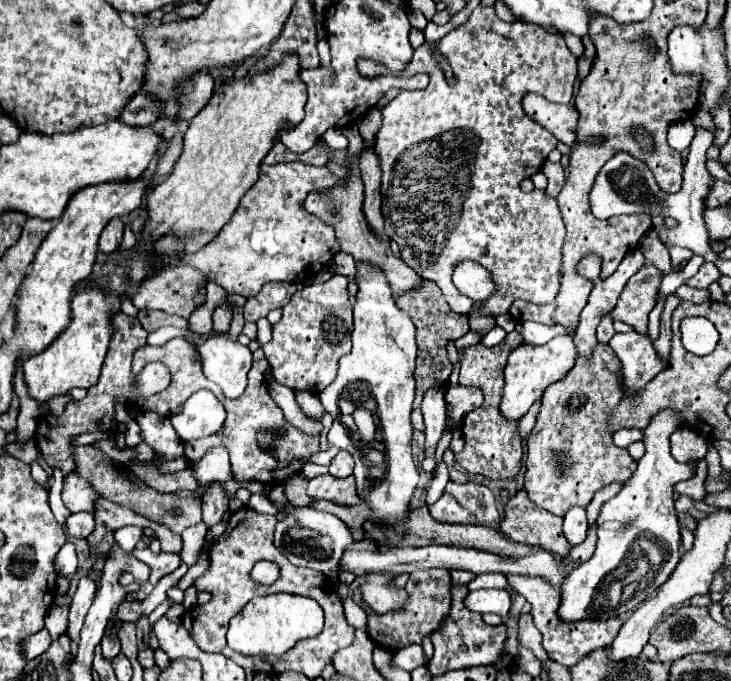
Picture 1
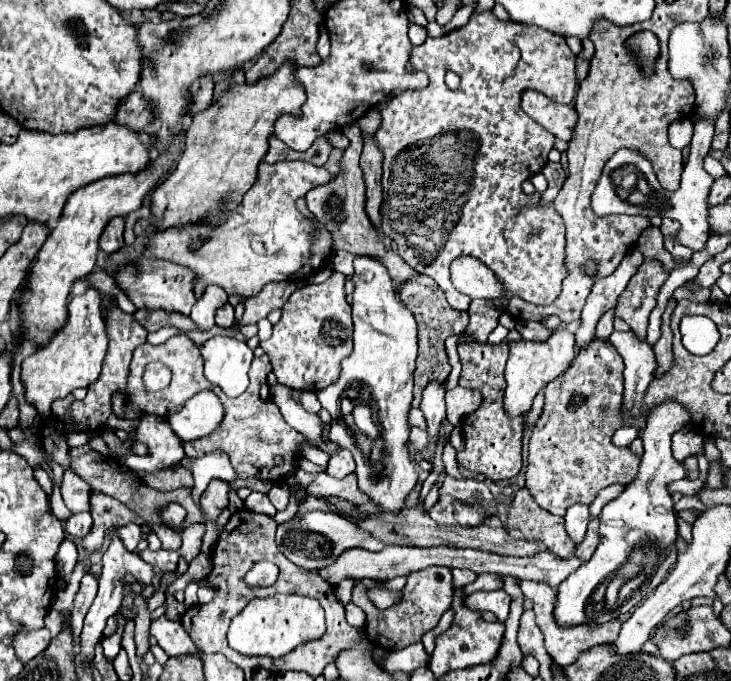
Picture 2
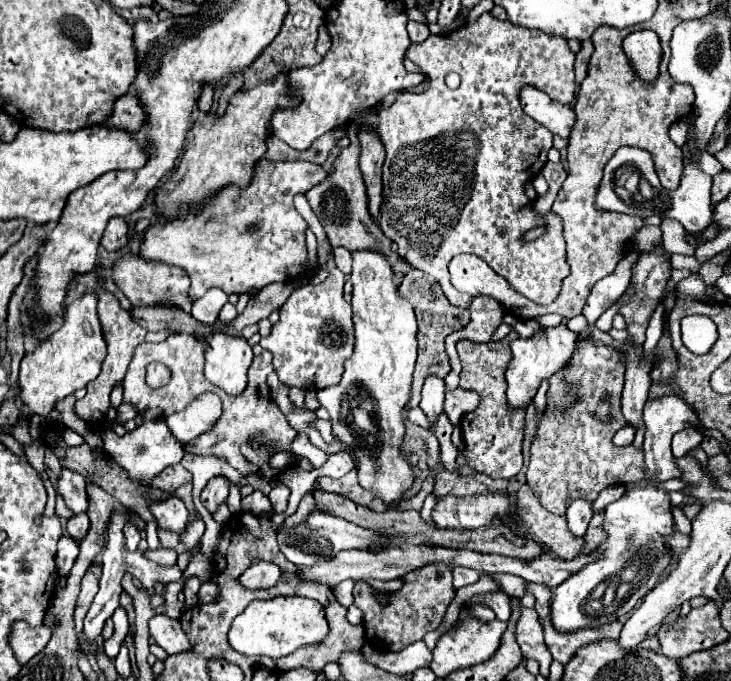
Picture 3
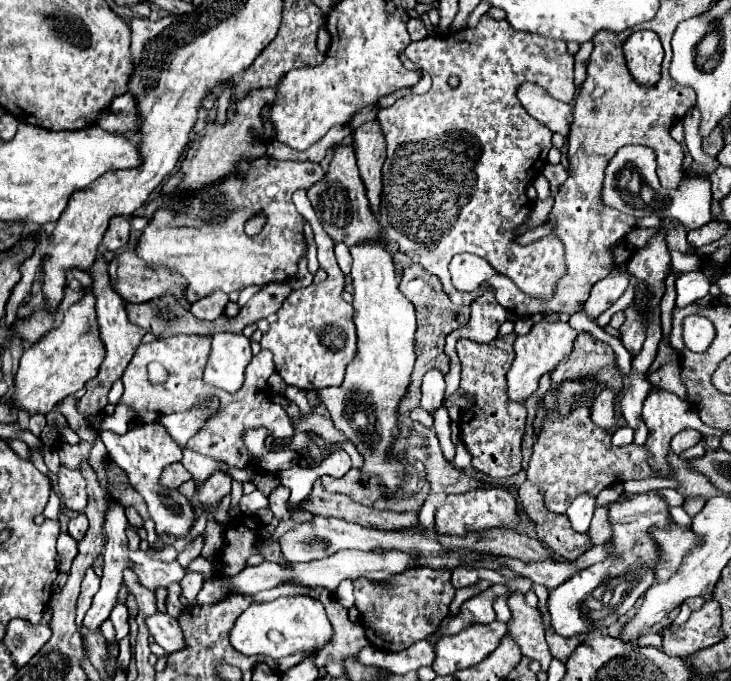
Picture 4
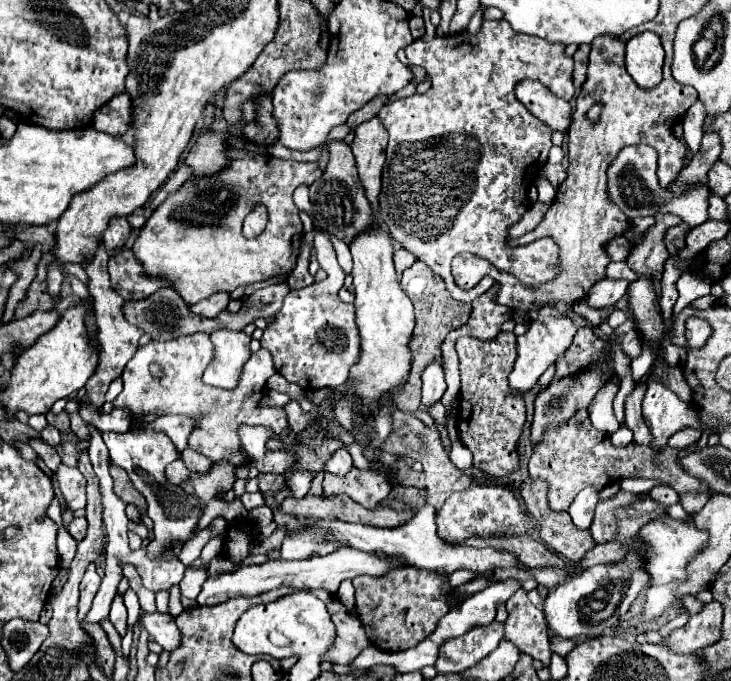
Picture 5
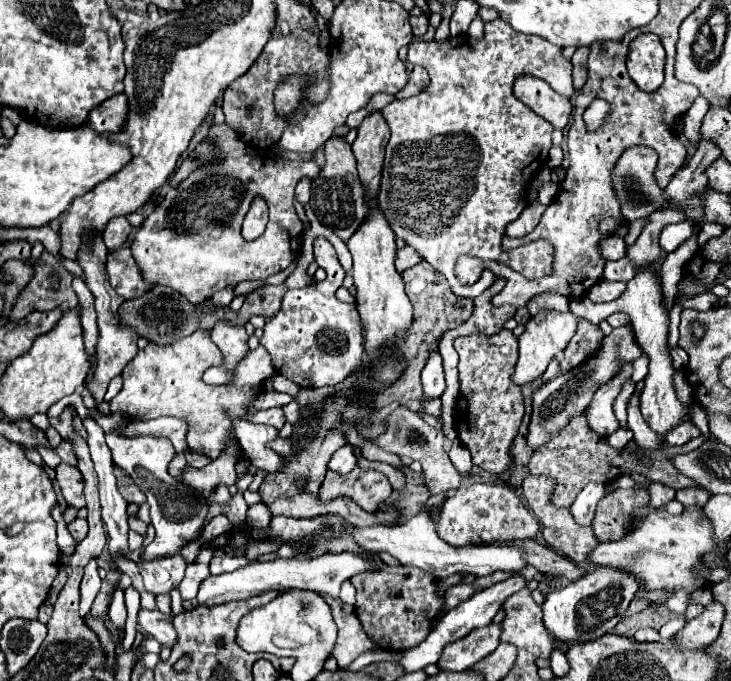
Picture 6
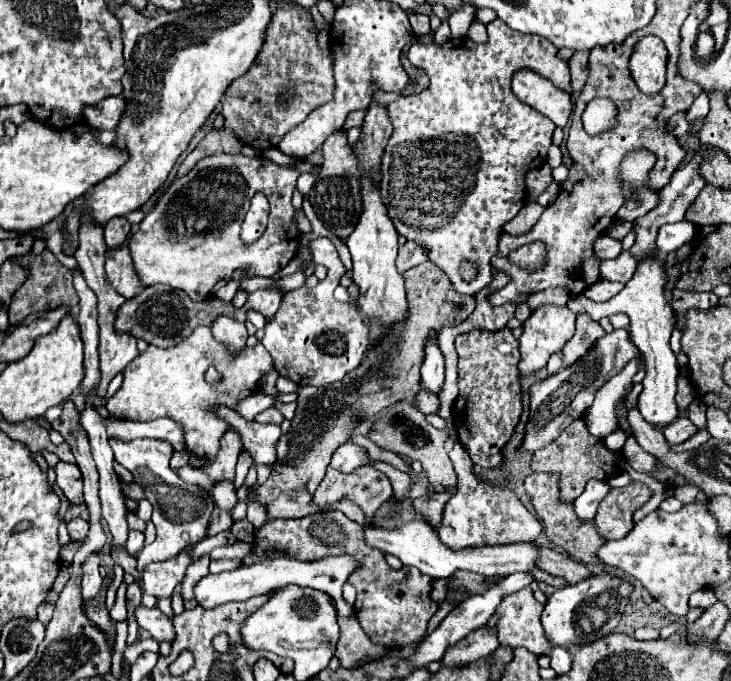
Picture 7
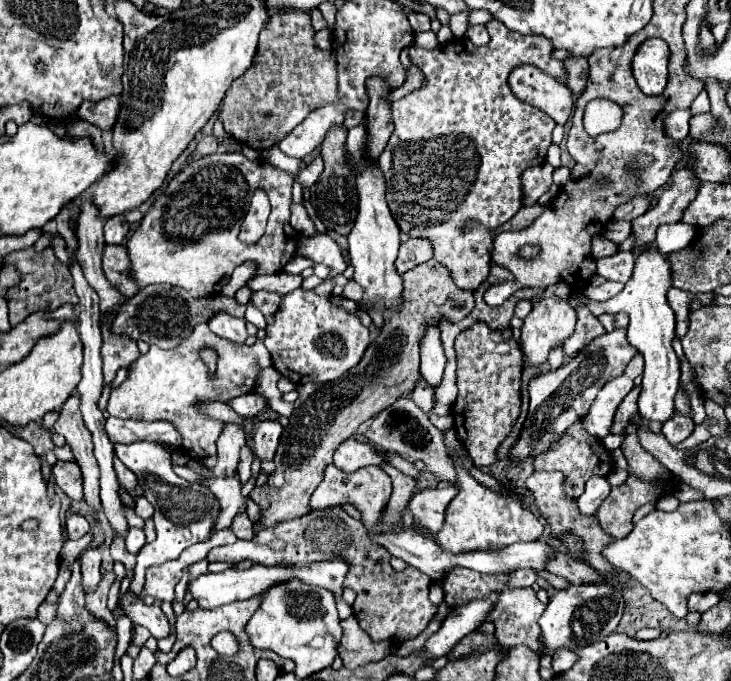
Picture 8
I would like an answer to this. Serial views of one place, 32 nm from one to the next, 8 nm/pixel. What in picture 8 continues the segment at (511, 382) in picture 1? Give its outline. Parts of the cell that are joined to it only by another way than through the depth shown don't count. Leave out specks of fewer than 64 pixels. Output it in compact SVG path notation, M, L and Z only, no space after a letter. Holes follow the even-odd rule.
M558 296L540 298L524 318L520 346L528 364L542 364L550 348L570 336L576 324L576 312L568 300Z

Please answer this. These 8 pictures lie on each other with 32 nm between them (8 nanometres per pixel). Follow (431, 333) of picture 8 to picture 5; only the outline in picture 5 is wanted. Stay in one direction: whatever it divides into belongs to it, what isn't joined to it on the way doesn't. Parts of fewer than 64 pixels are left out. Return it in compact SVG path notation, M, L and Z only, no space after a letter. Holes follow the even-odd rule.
M432 360L422 374L422 406L430 406L442 398L446 390L444 370L438 360Z

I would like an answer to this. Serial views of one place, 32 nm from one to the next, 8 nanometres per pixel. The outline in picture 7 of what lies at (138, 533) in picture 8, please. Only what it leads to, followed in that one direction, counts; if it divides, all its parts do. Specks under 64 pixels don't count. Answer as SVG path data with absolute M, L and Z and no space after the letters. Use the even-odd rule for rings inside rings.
M130 530L128 540L126 540L126 550L128 550L130 554L136 554L136 552L140 552L142 546L144 546L144 532L140 532L140 530Z

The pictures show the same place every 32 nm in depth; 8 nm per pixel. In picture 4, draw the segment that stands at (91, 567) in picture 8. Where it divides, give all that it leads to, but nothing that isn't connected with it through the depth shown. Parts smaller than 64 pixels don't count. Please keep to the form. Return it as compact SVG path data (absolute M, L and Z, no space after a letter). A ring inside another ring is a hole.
M88 568L88 570L86 570L86 576L84 576L84 580L82 580L82 592L80 592L78 610L76 610L76 624L78 624L78 628L82 626L84 614L88 612L88 608L90 608L90 604L92 604L92 598L94 598L94 594L98 592L98 586L100 586L100 578L96 576L94 568Z

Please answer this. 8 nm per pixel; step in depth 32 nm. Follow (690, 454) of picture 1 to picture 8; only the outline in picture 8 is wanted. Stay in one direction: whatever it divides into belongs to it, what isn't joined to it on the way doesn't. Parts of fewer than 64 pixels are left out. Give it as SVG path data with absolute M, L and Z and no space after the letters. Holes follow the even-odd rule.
M676 412L670 420L664 422L662 426L662 434L664 434L666 440L673 446L681 443L684 438L688 438L694 430L694 422L686 416L682 416L680 412Z

